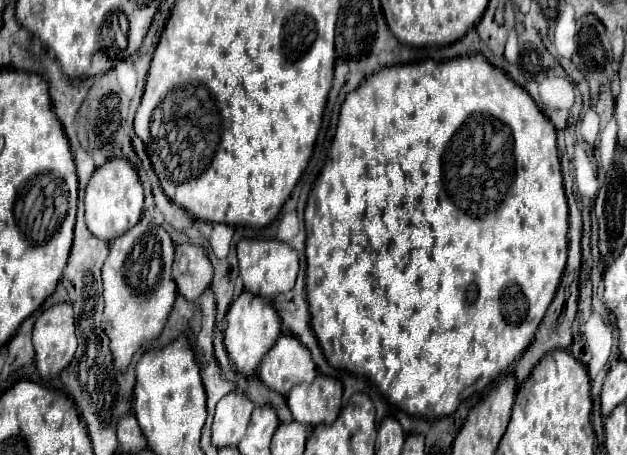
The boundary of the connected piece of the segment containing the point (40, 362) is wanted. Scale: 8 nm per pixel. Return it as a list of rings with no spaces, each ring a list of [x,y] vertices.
[[[68,302],[50,306],[34,324],[36,368],[42,378],[54,378],[66,368],[76,352],[74,308]]]

